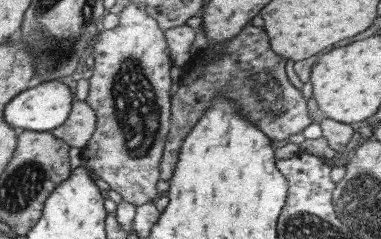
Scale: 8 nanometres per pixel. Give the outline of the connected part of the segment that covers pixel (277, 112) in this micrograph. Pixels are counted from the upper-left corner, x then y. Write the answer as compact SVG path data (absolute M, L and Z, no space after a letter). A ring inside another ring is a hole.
M245 25L244 29L228 41L209 41L209 47L191 59L183 68L183 85L171 97L170 129L164 147L164 157L160 161L160 178L170 181L174 177L174 168L182 142L209 108L216 96L224 96L235 101L241 113L250 123L257 125L272 141L282 141L295 133L302 133L313 121L302 92L292 86L284 70L284 57L276 55L270 49L266 31L260 27ZM207 50L222 52L224 56L209 63Z

